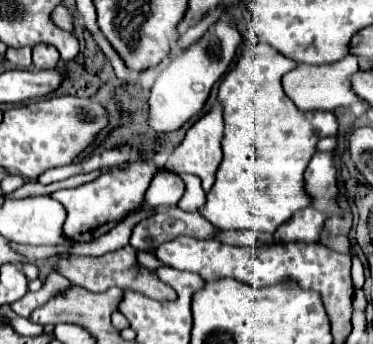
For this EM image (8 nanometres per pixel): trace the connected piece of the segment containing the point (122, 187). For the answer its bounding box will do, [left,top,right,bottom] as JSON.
[50,160,156,242]

